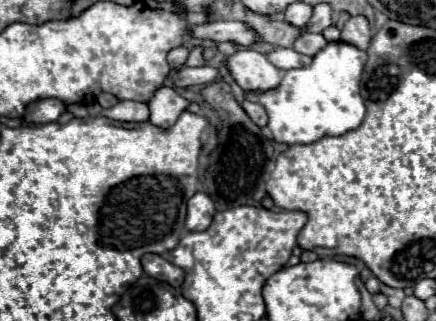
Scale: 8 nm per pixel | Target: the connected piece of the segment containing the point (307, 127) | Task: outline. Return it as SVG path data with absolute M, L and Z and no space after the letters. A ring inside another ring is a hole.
M329 42L313 56L313 62L303 68L287 70L275 90L245 92L247 100L263 104L275 142L311 144L323 136L341 136L357 128L365 118L365 104L359 94L359 82L367 54L345 42Z

